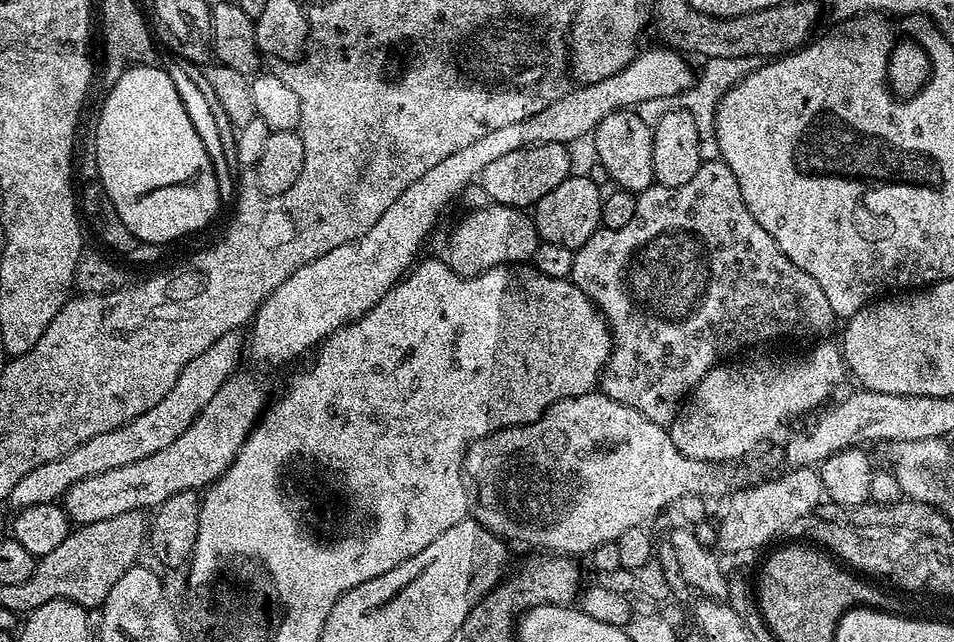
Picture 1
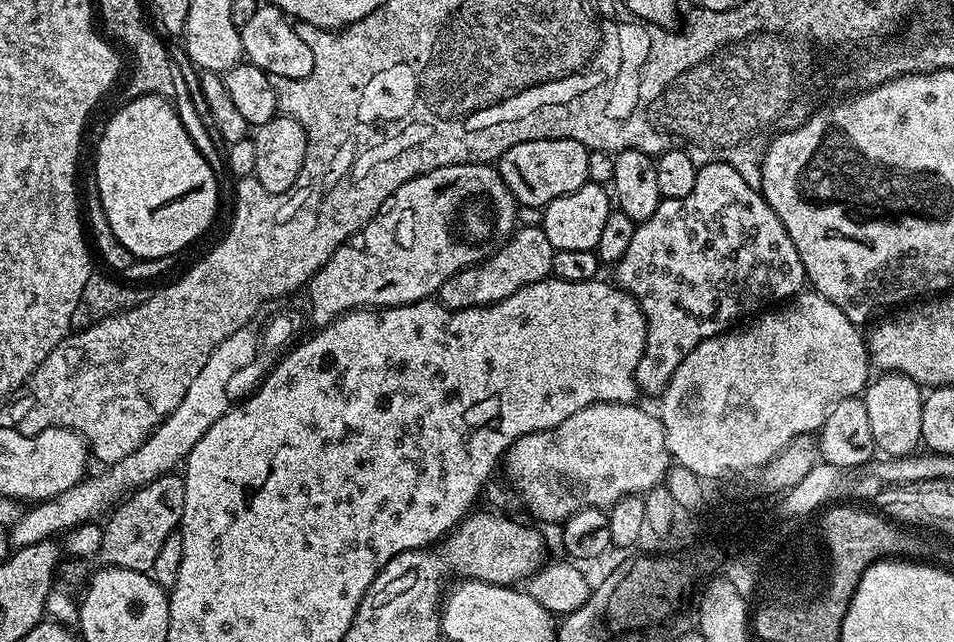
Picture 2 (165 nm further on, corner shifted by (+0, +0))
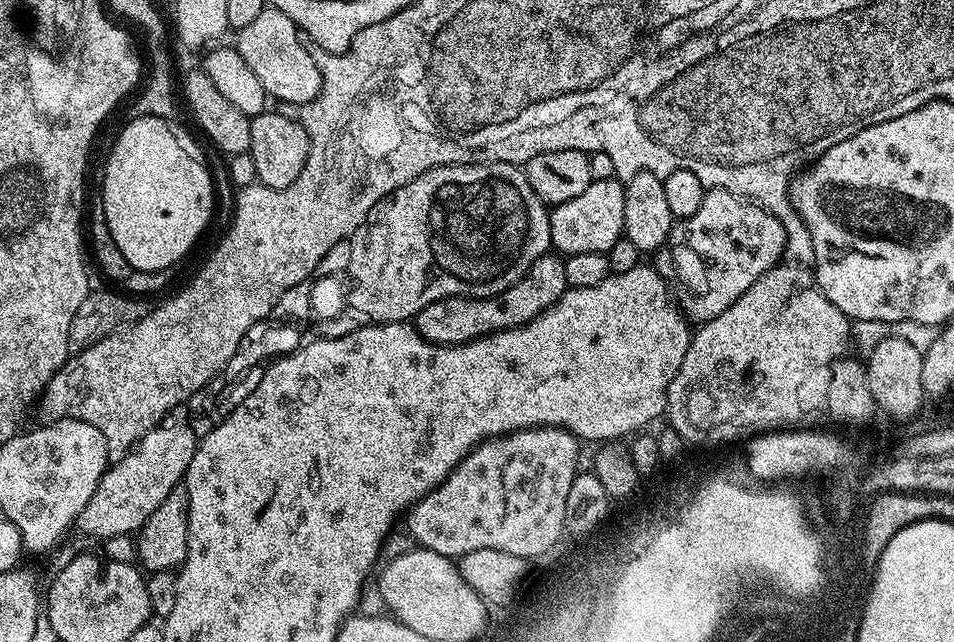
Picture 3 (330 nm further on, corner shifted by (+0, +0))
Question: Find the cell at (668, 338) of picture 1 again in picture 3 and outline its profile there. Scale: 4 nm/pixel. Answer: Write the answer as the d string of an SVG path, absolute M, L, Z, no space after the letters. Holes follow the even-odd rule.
M710 188L695 214L673 223L666 242L654 253L654 267L677 293L684 292L678 296L678 307L693 325L701 326L730 310L759 279L779 265L787 246L786 230L774 214L737 192Z

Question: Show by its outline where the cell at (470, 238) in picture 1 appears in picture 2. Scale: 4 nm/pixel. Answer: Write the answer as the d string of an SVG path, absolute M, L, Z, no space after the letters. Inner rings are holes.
M517 227L512 237L489 260L446 278L440 287L438 299L441 304L454 310L497 304L502 302L502 298L510 298L510 294L522 290L522 286L549 279L552 276L555 253L556 249L550 246L550 238L546 238L543 227Z

